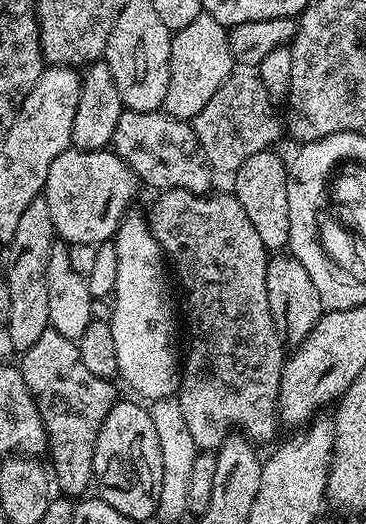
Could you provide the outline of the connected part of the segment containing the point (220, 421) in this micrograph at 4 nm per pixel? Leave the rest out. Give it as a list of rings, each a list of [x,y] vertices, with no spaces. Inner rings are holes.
[[[170,189],[161,191],[155,197],[156,204],[152,207],[150,222],[152,232],[158,241],[158,245],[164,250],[167,262],[176,266],[176,275],[180,278],[180,287],[188,291],[188,308],[183,308],[182,315],[188,318],[188,356],[185,354],[182,359],[182,374],[178,388],[178,398],[180,408],[186,417],[186,425],[190,428],[190,437],[194,437],[197,448],[200,451],[215,452],[216,448],[222,445],[222,441],[229,435],[233,429],[239,429],[243,434],[252,440],[253,444],[261,445],[267,439],[272,439],[276,435],[278,428],[278,408],[280,406],[280,382],[282,381],[282,369],[286,358],[286,344],[276,332],[274,317],[270,313],[270,301],[266,297],[266,269],[270,252],[262,245],[258,238],[254,225],[250,225],[250,217],[246,217],[246,209],[238,205],[235,194],[216,195],[209,193],[206,195],[195,195],[186,189]]]

